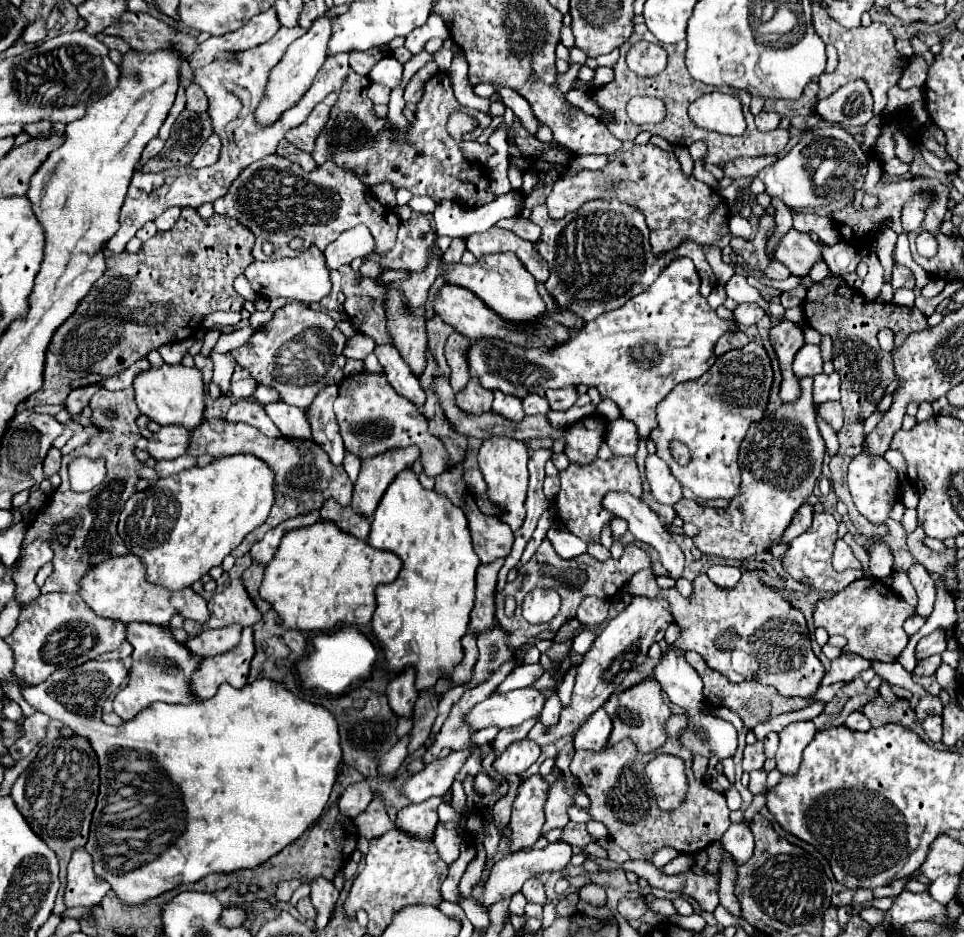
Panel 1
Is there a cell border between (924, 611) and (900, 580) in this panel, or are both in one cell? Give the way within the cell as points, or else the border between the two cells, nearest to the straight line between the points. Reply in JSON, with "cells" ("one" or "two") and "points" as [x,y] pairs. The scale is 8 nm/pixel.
{"cells":"two","points":[[907,572],[908,576],[910,577],[910,582],[912,583],[912,586],[914,586],[917,592],[917,604],[915,607]]}

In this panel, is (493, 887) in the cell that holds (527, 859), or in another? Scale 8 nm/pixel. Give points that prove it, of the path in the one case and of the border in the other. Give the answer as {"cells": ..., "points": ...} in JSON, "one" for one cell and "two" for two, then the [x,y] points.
{"cells":"one","points":[[506,867]]}

